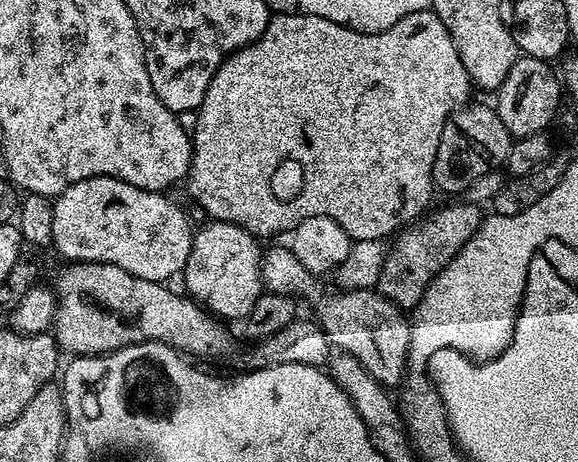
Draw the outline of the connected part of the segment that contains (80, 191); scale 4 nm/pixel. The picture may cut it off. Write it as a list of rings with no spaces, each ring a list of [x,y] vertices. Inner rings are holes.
[[[95,176],[74,182],[52,200],[51,247],[56,248],[64,262],[75,262],[80,266],[118,264],[122,270],[134,274],[134,278],[146,278],[155,284],[162,284],[171,281],[171,276],[183,273],[190,258],[193,235],[189,213],[183,212],[168,194],[142,190],[113,176]]]

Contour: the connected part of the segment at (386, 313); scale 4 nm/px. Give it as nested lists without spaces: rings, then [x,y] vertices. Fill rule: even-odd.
[[[346,288],[328,292],[320,304],[318,323],[328,335],[331,347],[353,355],[383,386],[396,384],[404,376],[404,363],[410,360],[408,347],[413,342],[412,324],[402,309],[379,290]]]

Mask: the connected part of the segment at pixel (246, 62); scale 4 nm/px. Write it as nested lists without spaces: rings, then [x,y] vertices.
[[[303,10],[273,15],[263,34],[253,44],[238,48],[225,58],[210,86],[206,86],[206,94],[194,116],[196,132],[194,128],[191,133],[192,166],[186,177],[188,192],[212,220],[237,224],[257,238],[276,236],[279,232],[288,234],[306,218],[325,216],[338,222],[354,242],[384,240],[425,215],[424,207],[431,202],[434,193],[432,171],[438,154],[438,138],[442,138],[442,126],[446,126],[457,108],[469,103],[471,92],[474,92],[474,85],[466,74],[466,66],[462,66],[462,58],[458,58],[454,38],[450,38],[450,30],[442,26],[442,18],[431,10],[406,14],[406,18],[394,22],[390,30],[381,32],[359,32],[342,26],[337,20],[309,16]]]

